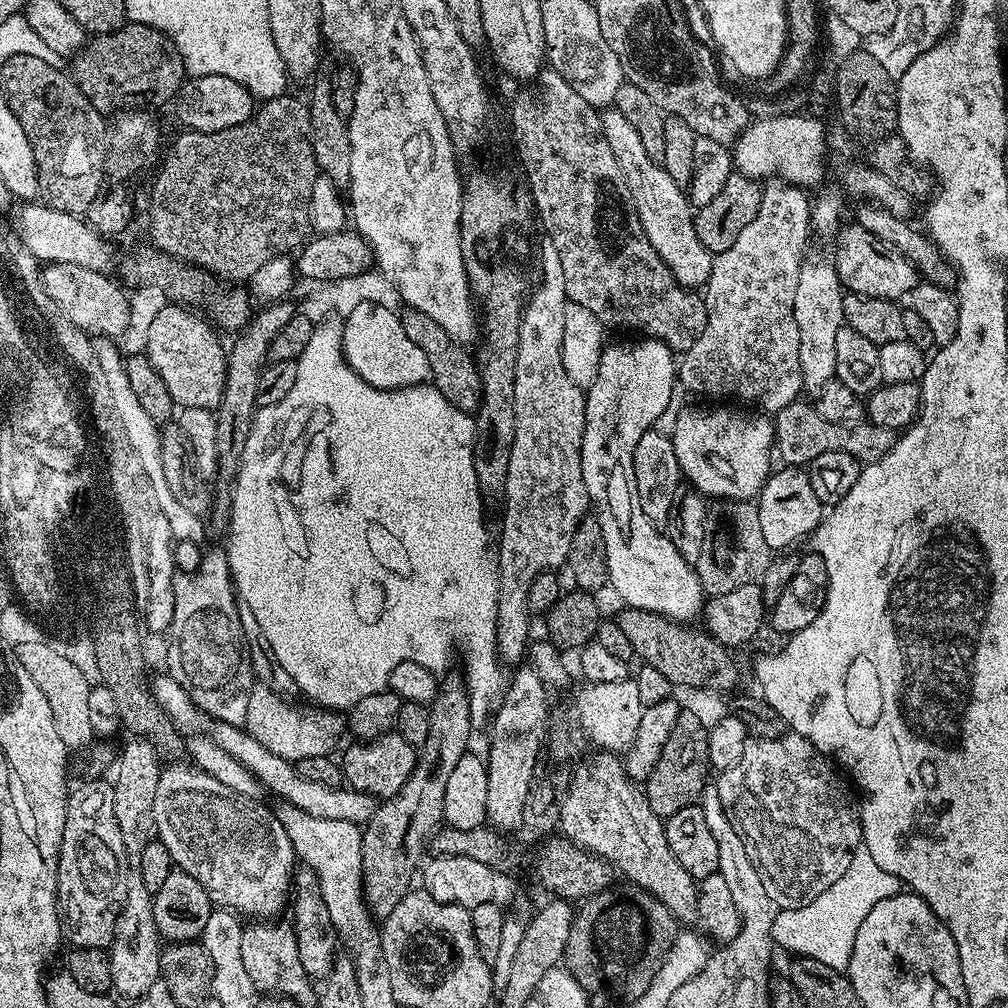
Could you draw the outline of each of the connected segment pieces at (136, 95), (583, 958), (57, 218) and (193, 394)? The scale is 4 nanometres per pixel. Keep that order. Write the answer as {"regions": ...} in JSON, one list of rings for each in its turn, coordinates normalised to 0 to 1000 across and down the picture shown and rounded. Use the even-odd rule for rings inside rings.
{"regions":[[[[127,22],[115,32],[88,39],[70,63],[73,78],[85,97],[104,113],[143,109],[148,106],[146,103],[174,100],[185,78],[185,62],[177,45],[146,22]]],[[[608,879],[592,889],[582,890],[568,908],[564,934],[559,949],[559,959],[577,978],[584,989],[600,988],[603,992],[612,992],[615,998],[621,998],[641,982],[653,966],[665,938],[673,924],[673,914],[656,893],[651,893],[644,885],[630,879]]],[[[24,200],[15,207],[14,229],[19,241],[24,243],[37,258],[48,262],[72,262],[85,264],[85,268],[103,270],[107,250],[103,247],[104,235],[87,221],[86,217],[69,210],[59,210],[44,200]]],[[[186,305],[171,306],[157,307],[155,314],[147,321],[147,346],[145,346],[147,358],[158,367],[159,374],[165,379],[165,387],[169,387],[172,402],[179,405],[196,403],[212,407],[220,399],[222,380],[224,379],[226,355],[223,342],[218,342],[217,335],[196,314],[189,313],[187,311],[189,309]]]]}

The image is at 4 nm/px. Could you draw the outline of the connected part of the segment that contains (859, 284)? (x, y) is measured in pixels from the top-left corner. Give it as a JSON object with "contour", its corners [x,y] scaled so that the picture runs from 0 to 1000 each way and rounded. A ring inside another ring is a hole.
{"contour":[[[848,220],[841,221],[834,225],[833,233],[827,238],[827,242],[829,242],[827,261],[834,283],[842,291],[851,294],[888,299],[900,295],[901,290],[907,288],[907,284],[911,280],[908,264],[888,246],[867,236],[867,232],[863,232],[863,228],[859,228]]]}

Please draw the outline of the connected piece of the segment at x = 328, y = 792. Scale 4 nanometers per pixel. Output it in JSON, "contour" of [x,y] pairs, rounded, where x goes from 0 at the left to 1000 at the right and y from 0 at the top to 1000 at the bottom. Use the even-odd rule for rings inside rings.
{"contour":[[[213,715],[209,720],[211,722],[208,725],[208,731],[211,737],[232,751],[248,767],[252,767],[267,787],[272,786],[276,790],[275,793],[290,798],[293,802],[300,803],[302,807],[313,812],[347,814],[349,817],[358,819],[373,807],[375,796],[372,791],[363,789],[362,786],[351,785],[344,780],[326,782],[319,780],[318,777],[300,773],[295,769],[289,755],[272,748],[257,733],[242,725],[237,719]]]}

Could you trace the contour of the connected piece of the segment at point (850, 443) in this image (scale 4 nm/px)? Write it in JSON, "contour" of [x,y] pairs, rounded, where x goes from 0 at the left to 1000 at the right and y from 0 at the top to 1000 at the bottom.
{"contour":[[[791,399],[780,403],[769,410],[768,424],[770,435],[768,448],[771,453],[778,455],[782,462],[800,462],[812,450],[823,450],[823,446],[835,446],[835,450],[843,450],[843,454],[853,457],[854,461],[870,460],[881,449],[891,436],[890,426],[871,423],[864,419],[851,421],[828,421],[819,419],[810,409],[805,400]]]}

